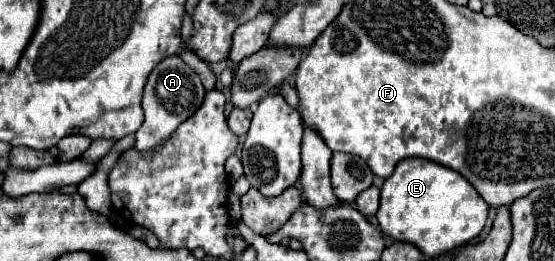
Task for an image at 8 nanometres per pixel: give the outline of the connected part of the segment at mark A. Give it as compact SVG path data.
M170 55L166 57L150 75L146 89L144 89L144 99L142 99L142 107L146 113L146 119L142 123L142 127L136 131L136 149L146 151L156 147L160 141L168 139L176 127L186 121L188 117L192 117L198 107L204 103L204 95L206 89L200 81L200 77L180 59L180 55Z

